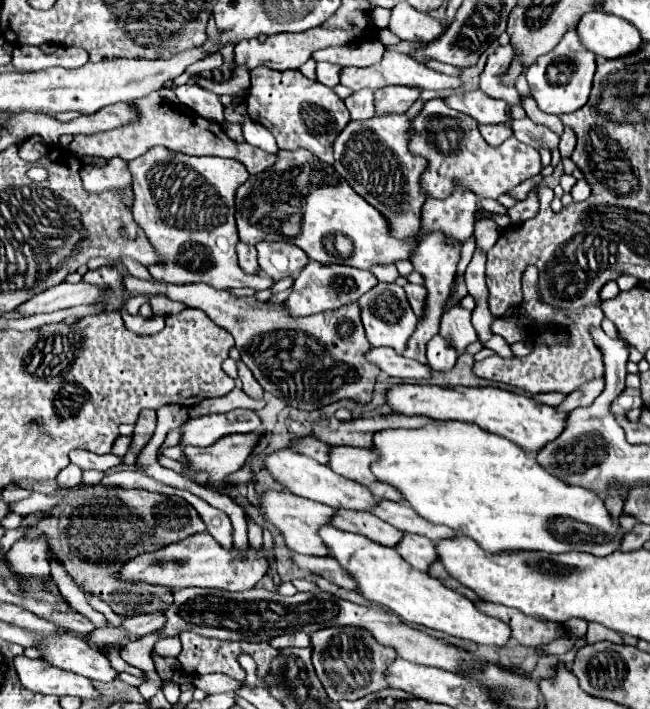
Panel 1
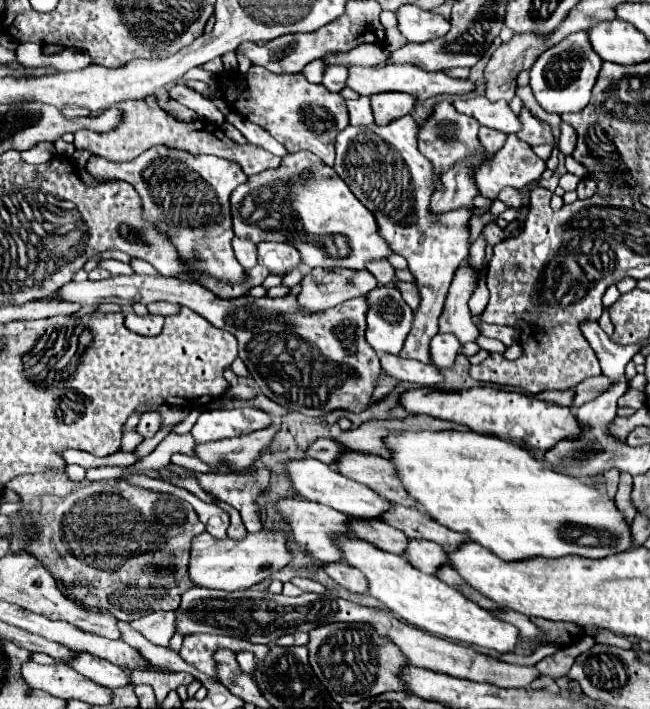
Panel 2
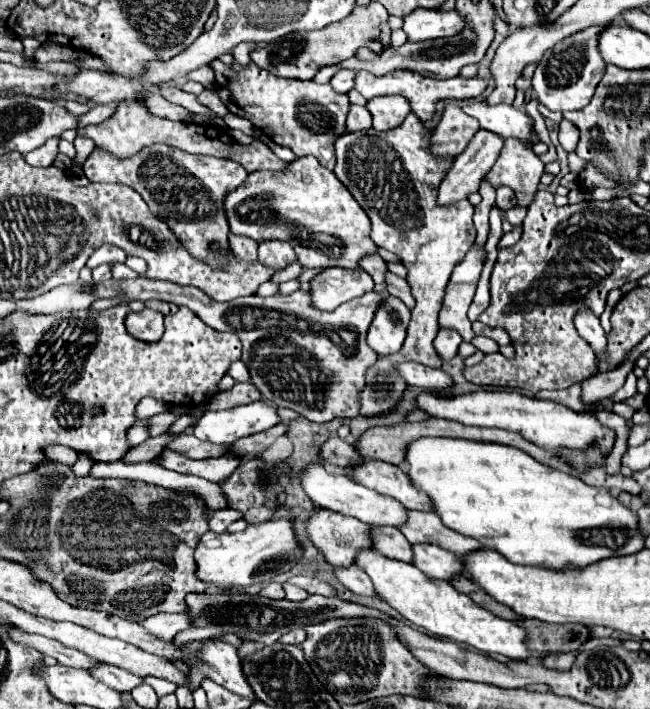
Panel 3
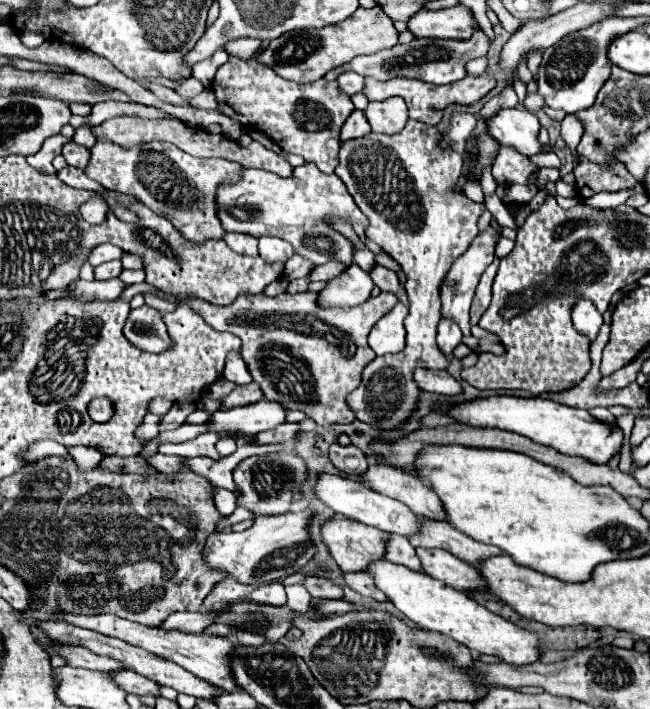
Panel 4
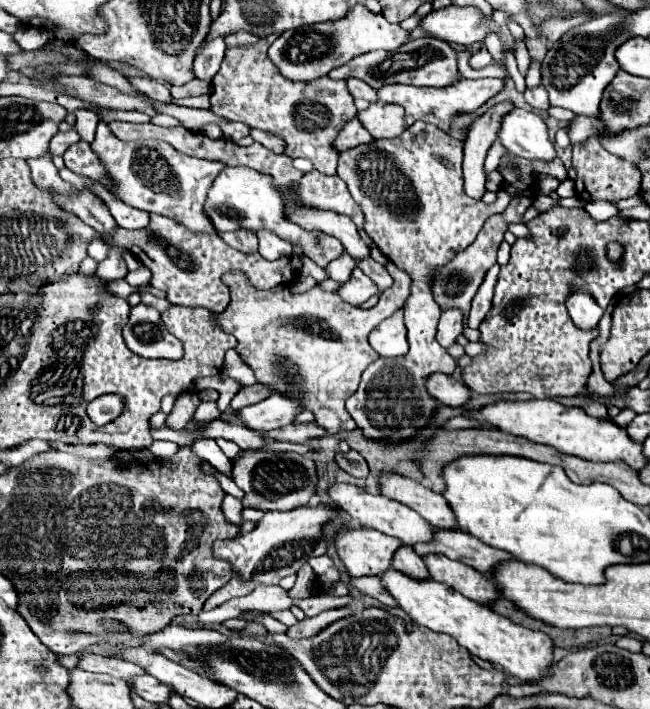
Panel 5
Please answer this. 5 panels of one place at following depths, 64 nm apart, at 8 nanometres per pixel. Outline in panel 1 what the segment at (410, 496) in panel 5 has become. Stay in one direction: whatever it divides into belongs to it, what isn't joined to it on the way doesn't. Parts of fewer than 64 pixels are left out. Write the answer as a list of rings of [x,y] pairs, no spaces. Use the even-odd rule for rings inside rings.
[[[332,446],[328,452],[328,466],[358,484],[364,484],[378,500],[402,500],[400,492],[394,492],[392,486],[378,482],[378,478],[370,472],[370,464],[378,458],[370,448],[354,448],[354,446]]]

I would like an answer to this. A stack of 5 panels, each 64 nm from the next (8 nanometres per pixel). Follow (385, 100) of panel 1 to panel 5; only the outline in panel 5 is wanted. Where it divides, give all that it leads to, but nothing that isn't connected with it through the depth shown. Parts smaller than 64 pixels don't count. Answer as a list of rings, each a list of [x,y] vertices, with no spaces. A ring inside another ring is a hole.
[[[370,104],[358,112],[360,122],[372,134],[372,138],[394,138],[406,130],[404,108],[398,104]]]

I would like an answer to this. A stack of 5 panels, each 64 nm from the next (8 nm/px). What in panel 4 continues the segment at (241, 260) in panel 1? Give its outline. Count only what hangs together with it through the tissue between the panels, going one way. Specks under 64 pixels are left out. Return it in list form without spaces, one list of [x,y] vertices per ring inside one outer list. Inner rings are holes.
[[[226,234],[224,236],[224,242],[234,250],[234,252],[240,252],[240,254],[246,254],[246,256],[256,256],[258,254],[258,238],[254,236],[248,236],[248,234]]]

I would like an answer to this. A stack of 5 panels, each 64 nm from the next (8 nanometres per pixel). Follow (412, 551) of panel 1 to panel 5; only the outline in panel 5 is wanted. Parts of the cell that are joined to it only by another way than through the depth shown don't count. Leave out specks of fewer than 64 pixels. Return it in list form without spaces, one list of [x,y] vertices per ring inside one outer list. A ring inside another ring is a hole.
[[[426,554],[422,556],[432,580],[444,582],[450,588],[458,590],[466,598],[488,604],[496,598],[500,598],[498,588],[494,586],[494,580],[490,576],[480,576],[474,568],[468,568],[466,564],[460,564],[456,560],[448,560],[444,554]]]

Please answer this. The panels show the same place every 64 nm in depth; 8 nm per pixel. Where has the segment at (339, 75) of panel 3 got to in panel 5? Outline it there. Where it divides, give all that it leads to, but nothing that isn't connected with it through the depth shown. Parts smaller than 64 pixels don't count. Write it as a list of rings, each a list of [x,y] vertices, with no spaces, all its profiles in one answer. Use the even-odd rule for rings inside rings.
[[[348,78],[346,80],[346,88],[350,90],[350,94],[354,98],[366,98],[368,102],[376,102],[376,92],[372,88],[368,88],[368,84],[364,84],[362,80],[356,78]]]

